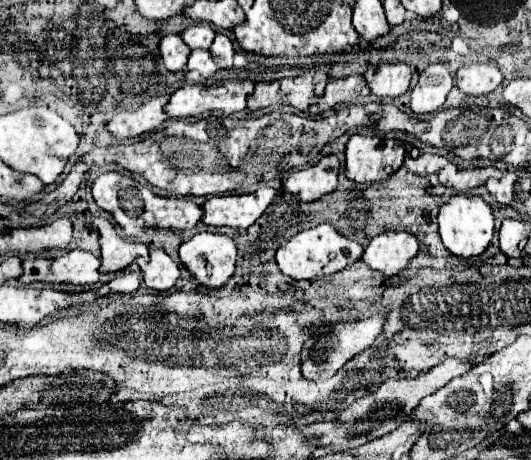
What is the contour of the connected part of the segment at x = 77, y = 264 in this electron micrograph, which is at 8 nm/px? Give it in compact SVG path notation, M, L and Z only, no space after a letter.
M81 249L65 251L55 259L25 259L23 269L25 271L19 277L23 285L35 281L93 285L99 281L99 259Z

